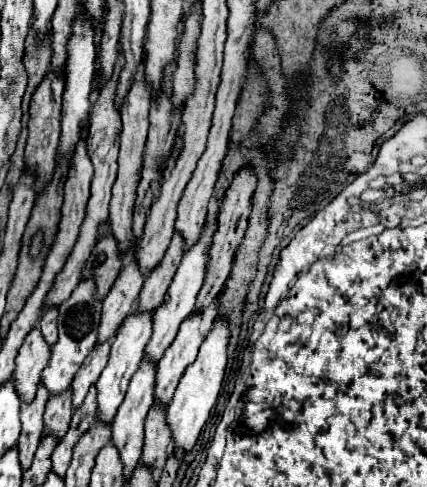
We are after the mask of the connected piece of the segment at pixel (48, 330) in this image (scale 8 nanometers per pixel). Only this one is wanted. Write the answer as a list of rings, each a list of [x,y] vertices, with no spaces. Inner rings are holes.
[[[56,306],[46,308],[46,312],[42,314],[42,320],[40,320],[38,326],[40,326],[40,330],[42,330],[42,334],[44,334],[48,344],[54,344],[58,340],[56,324],[58,324],[58,308]]]

